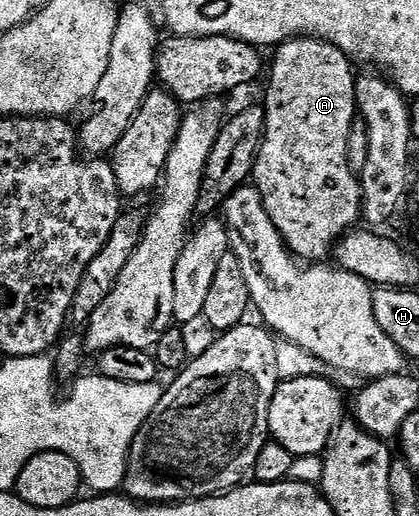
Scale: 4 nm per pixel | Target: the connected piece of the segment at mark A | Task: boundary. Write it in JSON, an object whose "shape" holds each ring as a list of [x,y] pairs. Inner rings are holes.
{"shape":[[[287,40],[277,45],[272,56],[269,89],[263,103],[263,135],[253,162],[251,184],[261,196],[262,206],[285,247],[302,261],[321,262],[332,253],[334,244],[356,225],[353,223],[362,219],[358,177],[347,164],[348,140],[357,107],[355,72],[349,69],[349,58],[324,40]]]}

